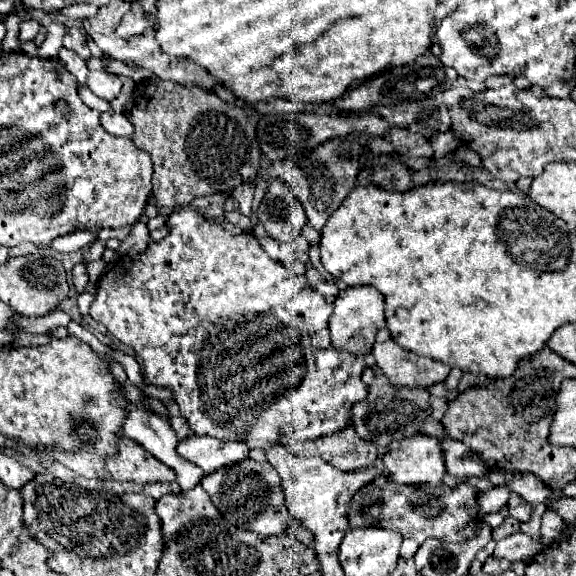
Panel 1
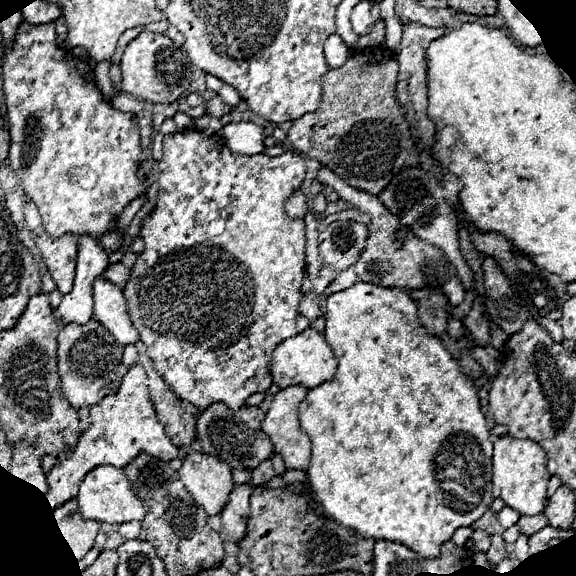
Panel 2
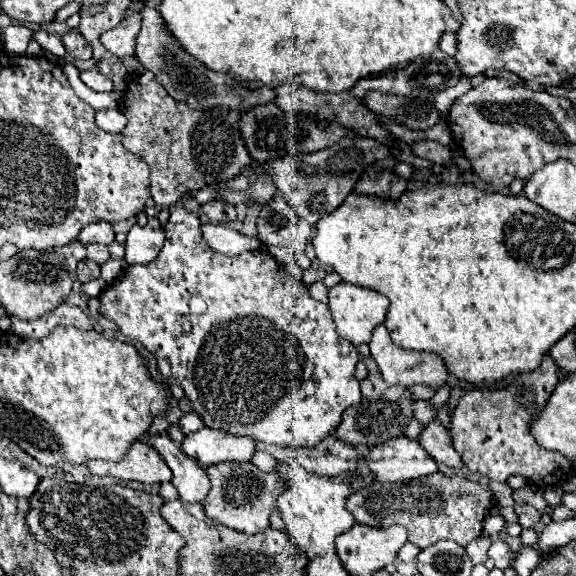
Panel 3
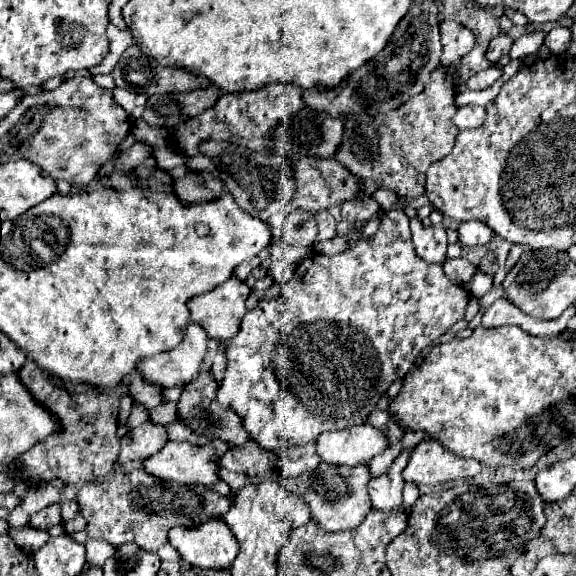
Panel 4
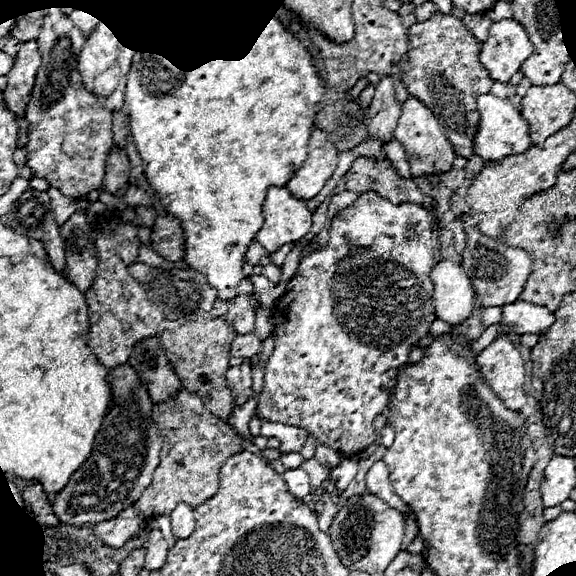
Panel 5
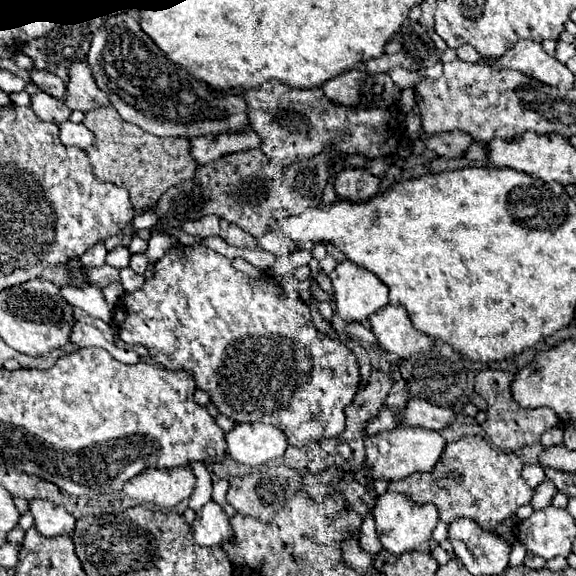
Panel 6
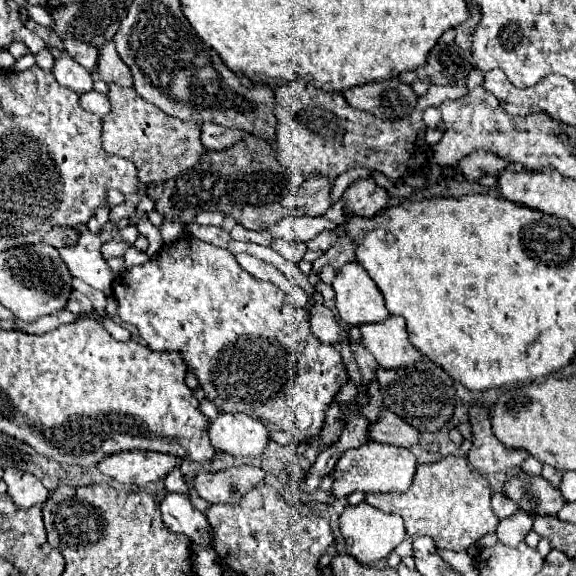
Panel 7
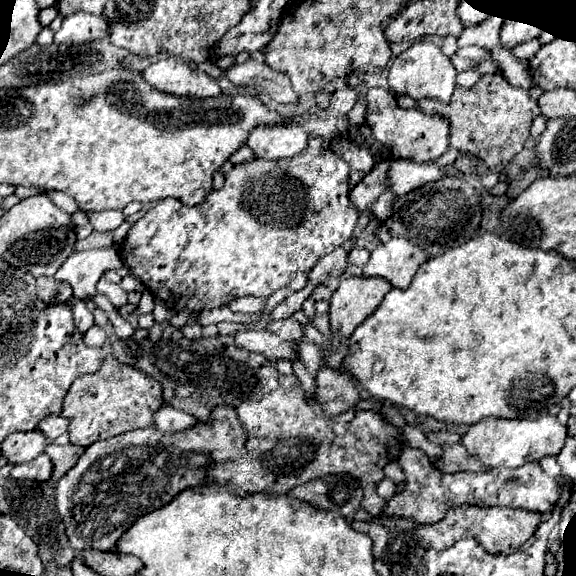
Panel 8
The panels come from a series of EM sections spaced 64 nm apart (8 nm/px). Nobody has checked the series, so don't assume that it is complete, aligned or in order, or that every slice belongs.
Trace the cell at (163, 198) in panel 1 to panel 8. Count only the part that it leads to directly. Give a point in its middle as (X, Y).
(120, 396)

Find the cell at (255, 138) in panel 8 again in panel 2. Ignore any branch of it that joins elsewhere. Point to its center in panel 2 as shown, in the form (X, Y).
(110, 309)

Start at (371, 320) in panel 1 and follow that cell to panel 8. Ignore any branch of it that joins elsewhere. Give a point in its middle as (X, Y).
(358, 297)

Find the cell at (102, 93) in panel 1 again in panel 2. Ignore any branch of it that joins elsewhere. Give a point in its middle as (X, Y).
(361, 20)

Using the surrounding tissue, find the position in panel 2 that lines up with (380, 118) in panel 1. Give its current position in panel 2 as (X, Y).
(481, 275)

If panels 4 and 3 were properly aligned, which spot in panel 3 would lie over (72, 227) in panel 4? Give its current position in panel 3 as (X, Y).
(503, 227)

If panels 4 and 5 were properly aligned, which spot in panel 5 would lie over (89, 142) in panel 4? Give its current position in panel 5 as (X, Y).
(85, 149)

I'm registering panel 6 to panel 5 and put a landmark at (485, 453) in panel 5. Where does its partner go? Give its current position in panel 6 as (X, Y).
(88, 449)

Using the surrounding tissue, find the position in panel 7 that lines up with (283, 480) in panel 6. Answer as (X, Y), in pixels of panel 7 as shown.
(257, 478)

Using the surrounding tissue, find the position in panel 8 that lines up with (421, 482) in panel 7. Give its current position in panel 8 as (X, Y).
(461, 130)

